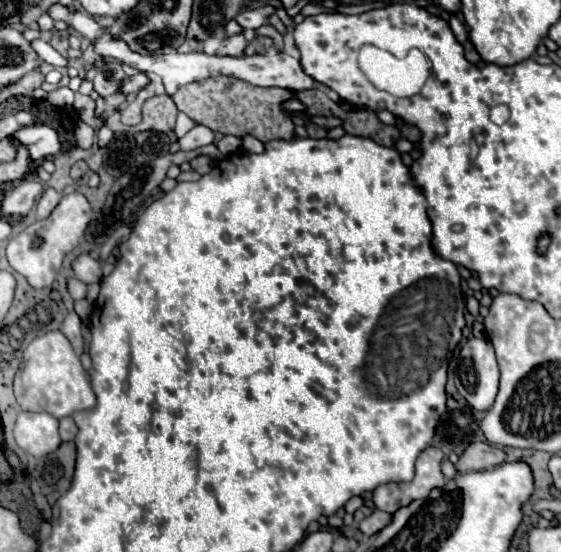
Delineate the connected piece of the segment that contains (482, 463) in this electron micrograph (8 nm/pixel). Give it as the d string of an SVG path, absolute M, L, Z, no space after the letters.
M474 442L466 446L466 450L460 454L458 462L454 464L460 474L472 472L472 470L486 470L492 466L498 466L506 460L506 454L490 444L484 442Z

